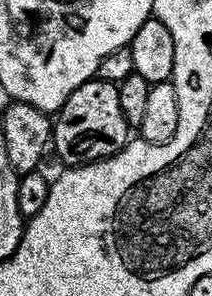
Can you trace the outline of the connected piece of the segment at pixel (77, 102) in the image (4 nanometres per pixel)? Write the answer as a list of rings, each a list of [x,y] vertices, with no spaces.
[[[86,80],[64,102],[64,106],[58,109],[52,120],[52,152],[63,160],[63,165],[77,166],[79,164],[94,164],[98,160],[106,160],[116,155],[121,148],[128,143],[132,136],[132,129],[126,123],[124,113],[120,111],[120,94],[117,84],[110,84],[107,80]]]

